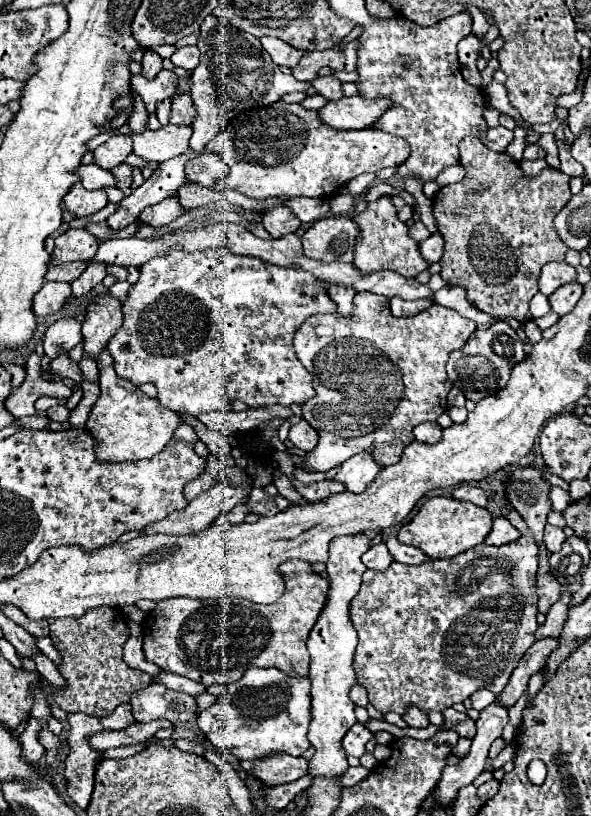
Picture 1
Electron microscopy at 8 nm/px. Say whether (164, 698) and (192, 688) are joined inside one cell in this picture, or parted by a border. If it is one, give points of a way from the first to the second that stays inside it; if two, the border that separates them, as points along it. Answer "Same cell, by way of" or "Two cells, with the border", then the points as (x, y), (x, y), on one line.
Two cells, with the border (153, 682), (159, 683), (160, 685), (164, 685), (164, 687), (168, 687), (168, 689), (173, 689), (174, 691), (188, 693), (188, 695), (196, 696)

